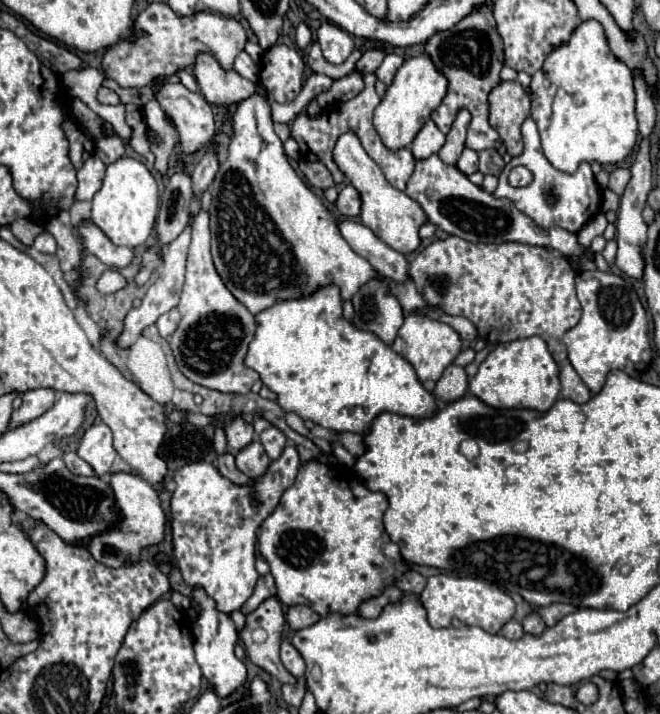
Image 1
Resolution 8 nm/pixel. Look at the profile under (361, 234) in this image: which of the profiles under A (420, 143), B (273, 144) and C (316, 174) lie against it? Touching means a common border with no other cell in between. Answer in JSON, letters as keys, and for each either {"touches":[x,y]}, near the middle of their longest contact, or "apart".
{"A":"apart","B":{"touches":[354,250]},"C":"apart"}

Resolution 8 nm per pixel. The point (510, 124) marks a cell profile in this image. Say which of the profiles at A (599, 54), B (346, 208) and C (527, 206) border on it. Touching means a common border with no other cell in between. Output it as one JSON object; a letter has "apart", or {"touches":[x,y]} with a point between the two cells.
{"A":{"touches":[530,101]},"B":"apart","C":{"touches":[521,138]}}

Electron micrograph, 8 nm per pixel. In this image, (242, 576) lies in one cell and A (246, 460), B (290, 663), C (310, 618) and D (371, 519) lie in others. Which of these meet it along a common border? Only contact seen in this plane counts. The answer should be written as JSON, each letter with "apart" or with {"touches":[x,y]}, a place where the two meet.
{"A":{"touches":[264,472]},"B":"apart","C":"apart","D":{"touches":[275,507]}}

